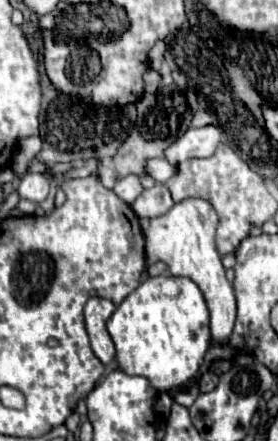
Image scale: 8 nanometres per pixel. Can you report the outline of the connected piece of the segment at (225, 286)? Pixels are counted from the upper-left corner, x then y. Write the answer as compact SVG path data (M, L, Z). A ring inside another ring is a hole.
M187 197L175 203L169 213L143 221L143 233L147 243L147 263L163 261L169 265L171 275L191 277L203 289L209 313L211 313L211 337L219 343L227 343L235 323L235 295L231 283L225 279L225 267L215 247L217 213L213 205L199 197Z

